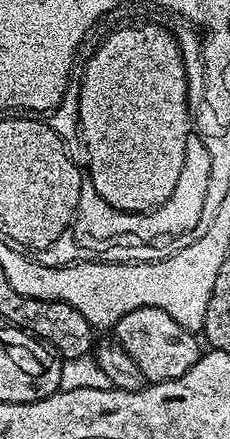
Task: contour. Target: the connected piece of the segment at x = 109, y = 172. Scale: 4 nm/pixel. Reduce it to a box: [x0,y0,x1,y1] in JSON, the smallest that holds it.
[77,22,193,215]

